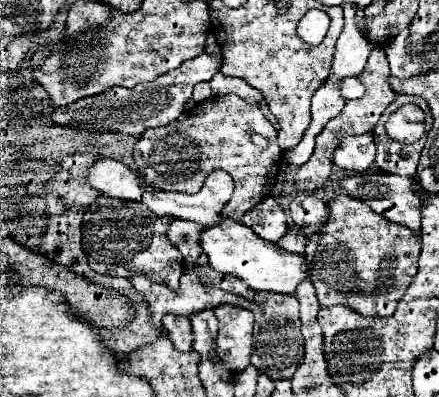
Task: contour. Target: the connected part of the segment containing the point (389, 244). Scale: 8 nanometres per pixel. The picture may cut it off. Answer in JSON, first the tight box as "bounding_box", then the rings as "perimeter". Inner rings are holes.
{"bounding_box":[310,193,420,317],"perimeter":[[[340,193],[328,201],[328,221],[322,225],[320,233],[322,239],[310,267],[310,279],[316,287],[320,305],[348,305],[364,317],[390,317],[418,271],[420,237],[416,237],[416,233],[412,233],[408,227],[402,227],[380,217],[378,213],[372,213],[372,209],[364,205],[364,201],[352,199],[346,193]]]}

